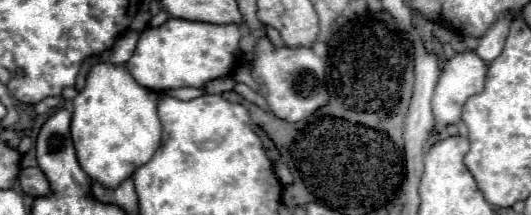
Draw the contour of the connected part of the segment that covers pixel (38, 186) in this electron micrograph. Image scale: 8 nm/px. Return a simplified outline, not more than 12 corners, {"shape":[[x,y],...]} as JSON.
{"shape":[[21,168],[21,190],[33,198],[49,194],[39,168]]}

